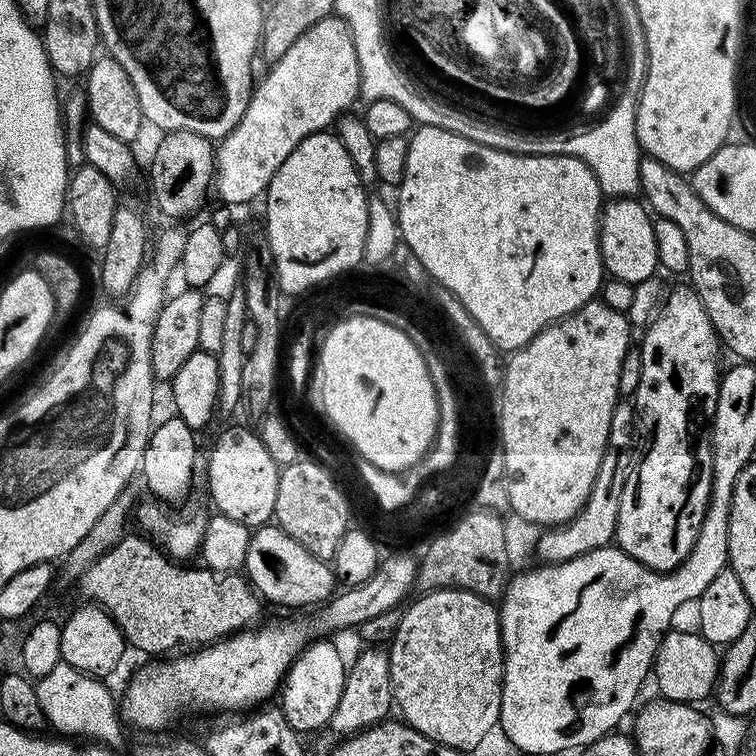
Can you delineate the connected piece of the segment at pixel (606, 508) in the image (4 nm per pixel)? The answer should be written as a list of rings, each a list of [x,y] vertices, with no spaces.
[[[624,398],[617,400],[614,418],[610,418],[610,438],[606,454],[602,454],[602,466],[598,466],[598,478],[594,478],[594,486],[590,490],[586,506],[568,523],[539,533],[541,536],[536,540],[536,552],[544,564],[561,564],[595,548],[609,547],[615,541],[618,506],[622,506],[622,490],[630,486],[634,476],[634,457],[637,455],[636,448],[632,445],[632,420],[634,424],[633,405]]]

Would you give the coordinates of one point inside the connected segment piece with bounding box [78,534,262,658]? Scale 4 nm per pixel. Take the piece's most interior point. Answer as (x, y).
(158, 604)

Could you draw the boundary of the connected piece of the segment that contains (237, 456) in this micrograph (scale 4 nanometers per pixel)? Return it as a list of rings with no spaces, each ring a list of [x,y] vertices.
[[[228,428],[216,441],[212,444],[212,453],[208,456],[208,496],[212,499],[212,504],[217,513],[226,518],[234,518],[234,522],[242,522],[242,526],[246,526],[249,530],[263,528],[275,517],[274,502],[278,498],[278,478],[280,477],[281,465],[274,462],[274,458],[270,458],[270,450],[266,450],[266,446],[261,442],[259,435],[255,431],[252,432],[248,428]]]

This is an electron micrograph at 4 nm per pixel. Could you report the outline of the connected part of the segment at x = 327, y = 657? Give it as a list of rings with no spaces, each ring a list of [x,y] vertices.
[[[328,638],[313,640],[285,675],[282,691],[278,696],[278,707],[295,732],[307,734],[323,724],[324,727],[331,725],[334,710],[338,710],[338,702],[344,689],[346,660],[344,664],[343,654],[332,642]]]

